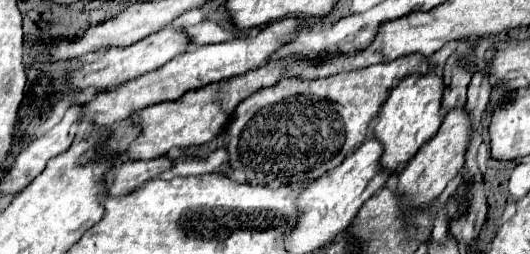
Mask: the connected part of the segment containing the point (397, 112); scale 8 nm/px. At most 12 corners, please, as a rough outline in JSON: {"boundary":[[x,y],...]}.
{"boundary":[[442,77],[390,91],[374,139],[396,175],[440,129]]}

